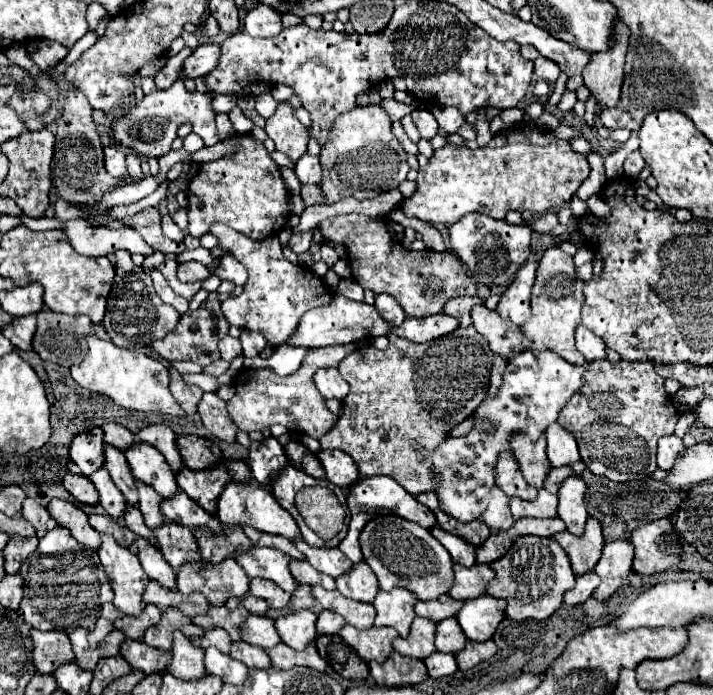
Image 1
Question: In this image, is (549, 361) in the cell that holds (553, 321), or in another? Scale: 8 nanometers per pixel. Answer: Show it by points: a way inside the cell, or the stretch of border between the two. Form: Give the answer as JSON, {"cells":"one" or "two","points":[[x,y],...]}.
{"cells":"two","points":[[530,349],[533,349],[534,351],[550,350],[556,352],[561,358],[564,358],[569,364],[579,366],[586,365]]}

